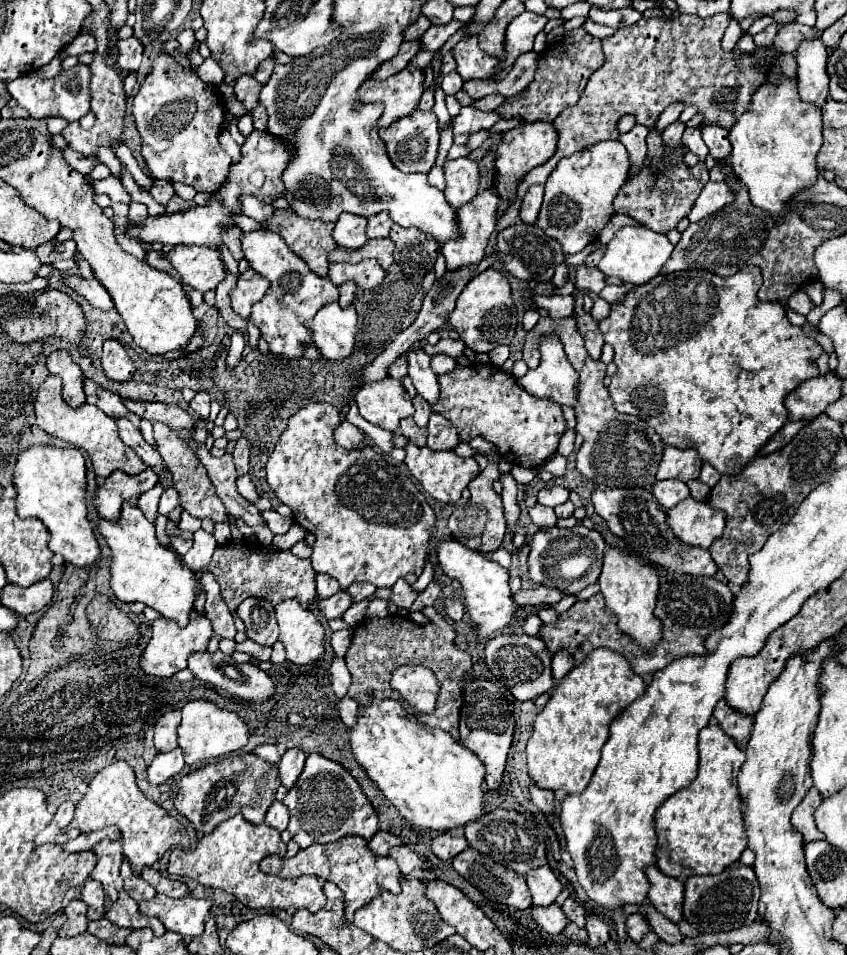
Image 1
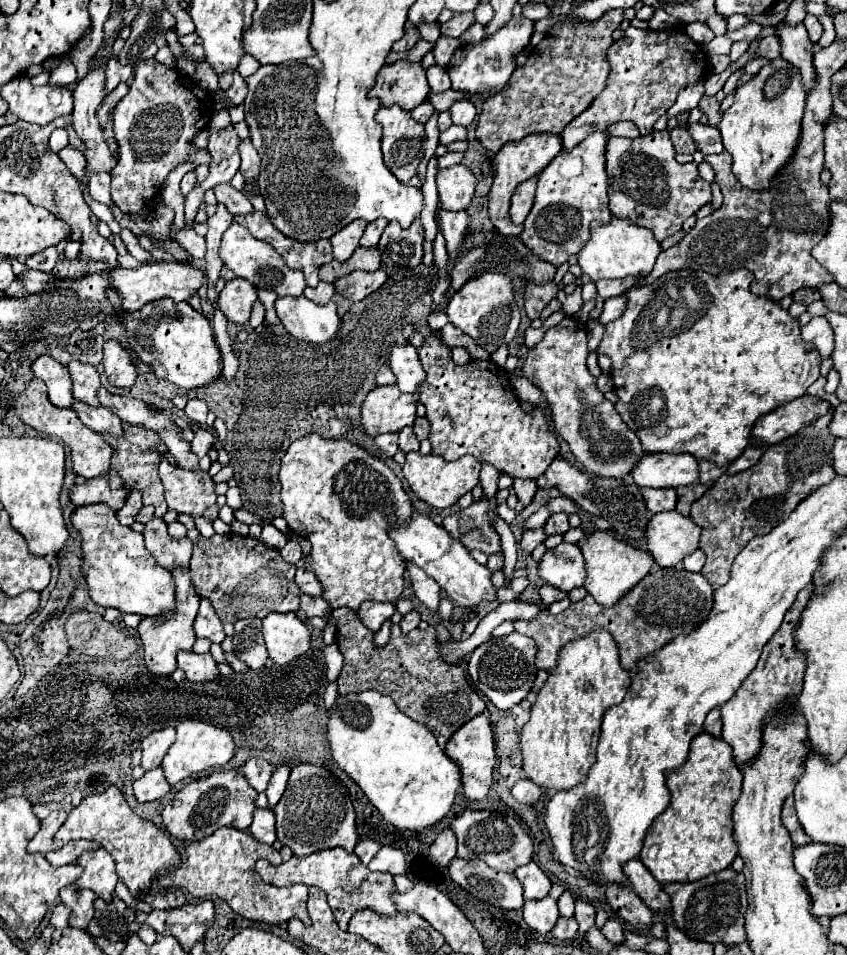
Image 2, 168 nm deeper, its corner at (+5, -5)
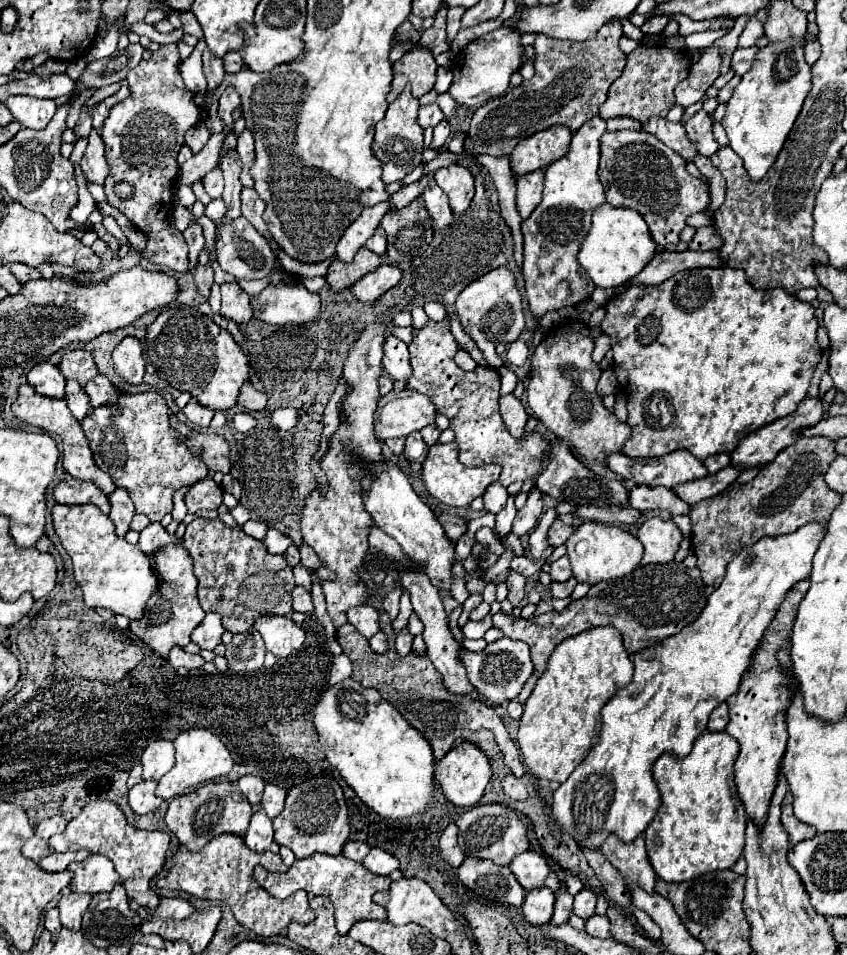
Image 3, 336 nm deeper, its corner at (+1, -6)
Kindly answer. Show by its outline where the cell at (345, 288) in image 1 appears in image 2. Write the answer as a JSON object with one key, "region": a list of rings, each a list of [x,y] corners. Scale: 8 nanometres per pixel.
{"region":[[[319,282],[317,288],[305,288],[305,298],[317,304],[329,304],[333,296],[335,296],[335,288],[329,282]]]}

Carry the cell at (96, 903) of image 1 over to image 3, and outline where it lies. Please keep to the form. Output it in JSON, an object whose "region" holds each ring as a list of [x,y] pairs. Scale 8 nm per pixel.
{"region":[[[67,893],[61,897],[59,901],[59,913],[61,913],[61,925],[71,929],[71,931],[79,931],[81,929],[81,915],[85,913],[85,909],[89,907],[91,895],[83,895],[83,893]]]}

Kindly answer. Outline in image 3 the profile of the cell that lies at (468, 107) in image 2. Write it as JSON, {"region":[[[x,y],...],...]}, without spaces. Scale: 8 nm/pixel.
{"region":[[[449,93],[439,94],[437,97],[437,105],[441,107],[441,111],[445,113],[445,117],[447,119],[451,119],[451,117],[455,117],[455,111],[457,111],[457,103],[449,97]]]}

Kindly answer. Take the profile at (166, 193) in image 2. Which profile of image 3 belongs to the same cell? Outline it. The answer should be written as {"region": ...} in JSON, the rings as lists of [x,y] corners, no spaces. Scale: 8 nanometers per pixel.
{"region":[[[200,122],[186,133],[184,144],[190,147],[193,154],[197,154],[205,146],[210,136],[209,130],[203,122]]]}

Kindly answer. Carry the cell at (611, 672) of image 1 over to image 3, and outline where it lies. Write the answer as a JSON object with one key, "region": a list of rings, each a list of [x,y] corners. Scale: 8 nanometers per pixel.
{"region":[[[593,627],[591,631],[583,631],[565,639],[549,657],[545,673],[539,677],[533,693],[523,705],[521,727],[517,733],[517,745],[523,755],[523,765],[537,779],[549,779],[563,783],[573,773],[573,769],[587,757],[593,737],[599,725],[601,707],[613,697],[613,693],[633,679],[633,663],[629,653],[623,647],[621,635],[613,627]]]}

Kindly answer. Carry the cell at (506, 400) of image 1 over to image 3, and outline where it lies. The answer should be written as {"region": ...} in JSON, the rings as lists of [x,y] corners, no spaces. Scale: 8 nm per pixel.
{"region":[[[449,317],[443,321],[427,321],[421,329],[413,327],[413,341],[409,343],[413,373],[407,379],[407,389],[425,393],[439,413],[451,419],[455,431],[455,443],[459,445],[459,459],[467,467],[497,463],[501,465],[499,483],[509,487],[515,481],[527,481],[543,469],[543,455],[549,443],[537,433],[527,433],[525,441],[515,441],[507,431],[499,415],[499,375],[493,369],[477,367],[471,373],[463,373],[453,357],[459,351],[455,337],[449,331]]]}

